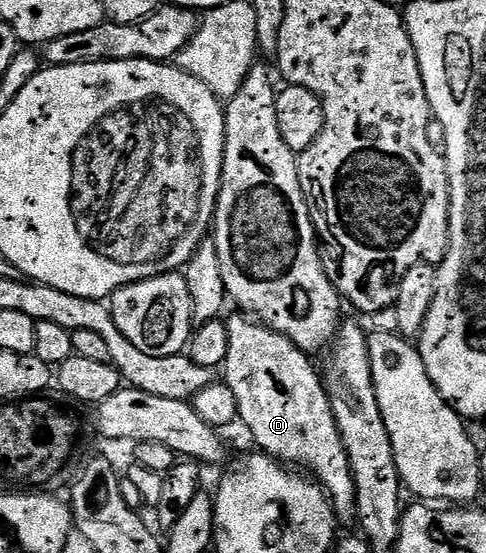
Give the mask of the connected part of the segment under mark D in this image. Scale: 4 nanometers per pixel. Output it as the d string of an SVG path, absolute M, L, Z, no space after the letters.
M237 315L225 321L228 354L224 382L232 394L236 394L240 424L250 431L251 438L262 447L259 449L265 455L312 474L313 479L326 489L339 521L353 521L358 515L354 475L319 369L317 372L310 361L313 359L288 337L245 315Z

